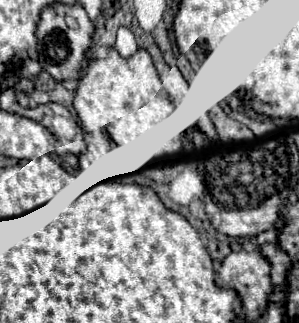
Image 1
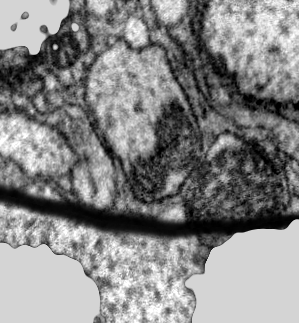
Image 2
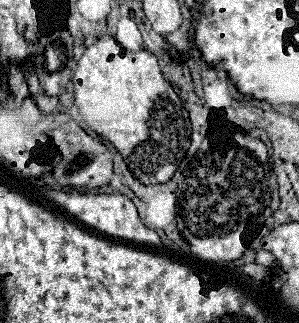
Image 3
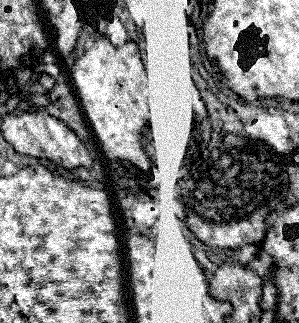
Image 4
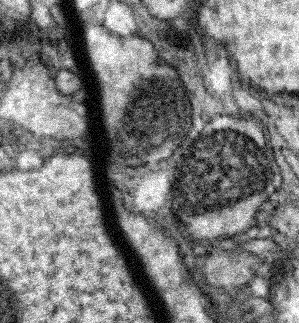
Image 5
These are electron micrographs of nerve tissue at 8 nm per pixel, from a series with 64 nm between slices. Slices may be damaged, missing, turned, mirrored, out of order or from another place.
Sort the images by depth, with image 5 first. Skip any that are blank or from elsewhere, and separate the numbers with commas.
5, 3, 2, 1, 4

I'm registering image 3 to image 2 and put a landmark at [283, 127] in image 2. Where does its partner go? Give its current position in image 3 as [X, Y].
[277, 127]

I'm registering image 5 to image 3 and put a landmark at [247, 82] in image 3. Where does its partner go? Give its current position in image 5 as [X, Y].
[246, 70]

